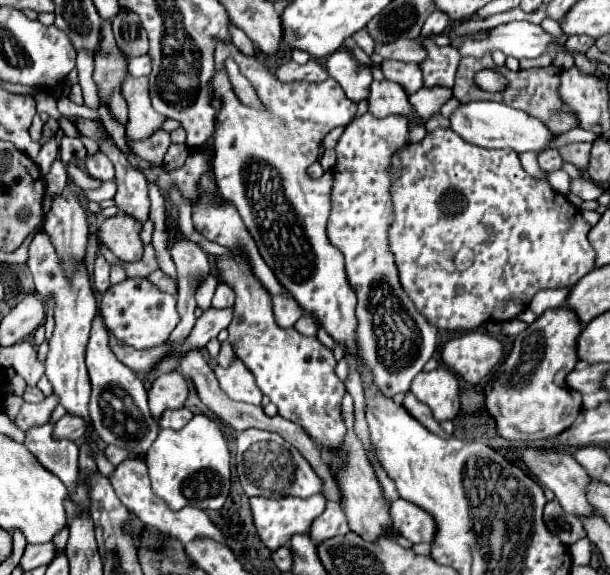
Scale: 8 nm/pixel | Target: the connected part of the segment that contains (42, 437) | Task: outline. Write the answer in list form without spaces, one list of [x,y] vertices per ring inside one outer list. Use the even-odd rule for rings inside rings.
[[[45,424],[29,430],[25,434],[25,446],[41,462],[41,466],[45,466],[49,472],[53,472],[65,482],[65,486],[69,488],[69,496],[65,500],[67,518],[73,518],[77,514],[77,506],[71,502],[71,494],[79,472],[79,466],[77,466],[79,450],[77,450],[77,444],[71,440],[53,440],[51,430],[53,430],[53,424]]]

